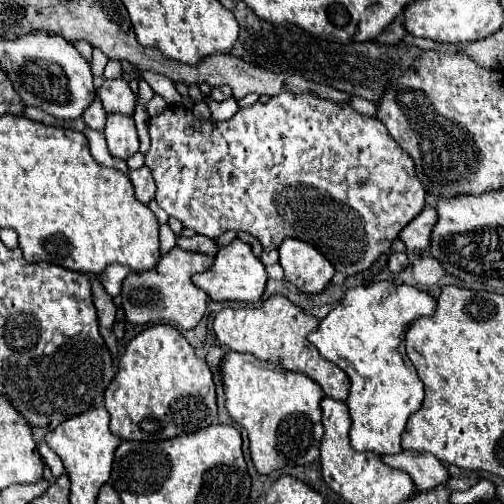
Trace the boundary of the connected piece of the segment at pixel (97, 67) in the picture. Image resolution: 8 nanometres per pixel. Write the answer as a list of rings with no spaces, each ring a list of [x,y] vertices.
[[[94,48],[94,50],[92,50],[92,62],[90,62],[90,64],[92,64],[92,74],[94,74],[94,76],[102,76],[106,62],[108,62],[108,56],[102,54],[100,48]]]

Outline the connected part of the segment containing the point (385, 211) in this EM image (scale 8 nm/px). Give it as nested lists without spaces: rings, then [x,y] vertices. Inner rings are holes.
[[[282,92],[278,96],[272,96],[266,104],[256,102],[250,108],[238,110],[226,122],[216,122],[216,124],[206,124],[206,126],[194,118],[190,108],[168,106],[160,116],[150,118],[148,132],[150,132],[152,144],[150,144],[150,150],[146,152],[146,166],[152,170],[156,186],[158,186],[156,202],[168,216],[178,218],[184,224],[184,228],[190,228],[196,234],[204,234],[210,238],[218,238],[228,230],[250,232],[252,236],[256,236],[262,242],[266,252],[276,250],[284,238],[298,238],[298,240],[312,244],[316,250],[320,250],[330,260],[330,264],[336,268],[336,272],[342,272],[344,276],[352,276],[352,274],[368,270],[382,252],[390,252],[390,244],[398,236],[400,228],[404,228],[424,208],[426,190],[424,190],[420,178],[416,176],[410,154],[406,150],[398,148],[398,144],[394,144],[394,138],[388,134],[386,126],[380,120],[360,114],[354,108],[350,108],[348,104],[322,100],[322,98],[316,98],[310,94]]]

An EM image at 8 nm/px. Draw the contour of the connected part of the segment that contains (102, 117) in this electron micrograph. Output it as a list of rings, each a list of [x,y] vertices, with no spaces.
[[[96,98],[94,104],[90,104],[90,108],[84,112],[82,120],[92,128],[92,130],[104,130],[104,124],[106,124],[106,110],[102,106],[102,100]]]

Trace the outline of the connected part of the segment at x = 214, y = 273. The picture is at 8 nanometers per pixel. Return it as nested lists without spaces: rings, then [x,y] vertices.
[[[236,238],[234,242],[230,242],[228,246],[220,248],[216,258],[214,258],[214,266],[202,274],[194,274],[194,284],[198,288],[202,288],[212,300],[242,300],[242,302],[258,302],[266,290],[266,282],[268,282],[268,274],[266,274],[266,266],[262,264],[260,258],[254,256],[250,244],[242,242],[240,238]]]

